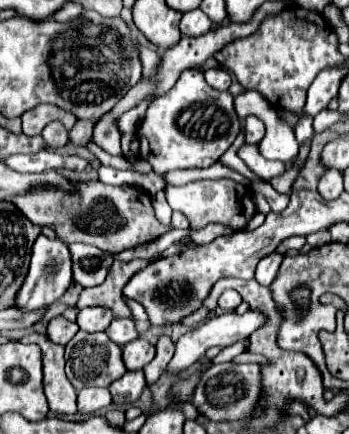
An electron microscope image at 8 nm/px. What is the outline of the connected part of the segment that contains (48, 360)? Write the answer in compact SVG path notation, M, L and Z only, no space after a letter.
M31 333L23 339L25 343L37 343L43 353L43 387L45 387L45 397L49 401L49 411L57 415L73 415L77 413L77 393L73 385L65 377L65 357L63 357L63 347L55 345L49 341L47 335Z

